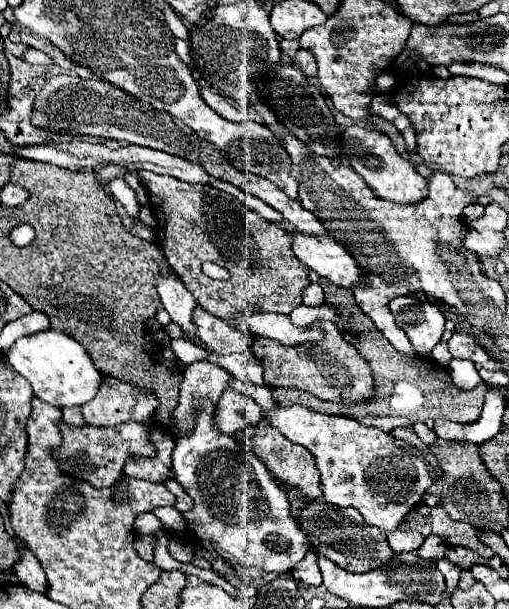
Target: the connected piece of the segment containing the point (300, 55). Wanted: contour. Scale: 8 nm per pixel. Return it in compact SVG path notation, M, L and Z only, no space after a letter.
M299 50L295 54L295 58L291 60L291 64L295 68L299 68L305 76L317 76L317 64L315 64L315 58L311 56L311 52L305 52L305 50Z

